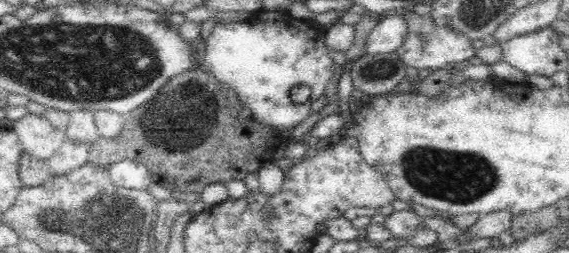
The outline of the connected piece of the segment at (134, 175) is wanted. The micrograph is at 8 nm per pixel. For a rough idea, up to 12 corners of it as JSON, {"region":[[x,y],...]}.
{"region":[[124,159],[108,166],[122,188],[147,190],[152,174],[143,163]]}

